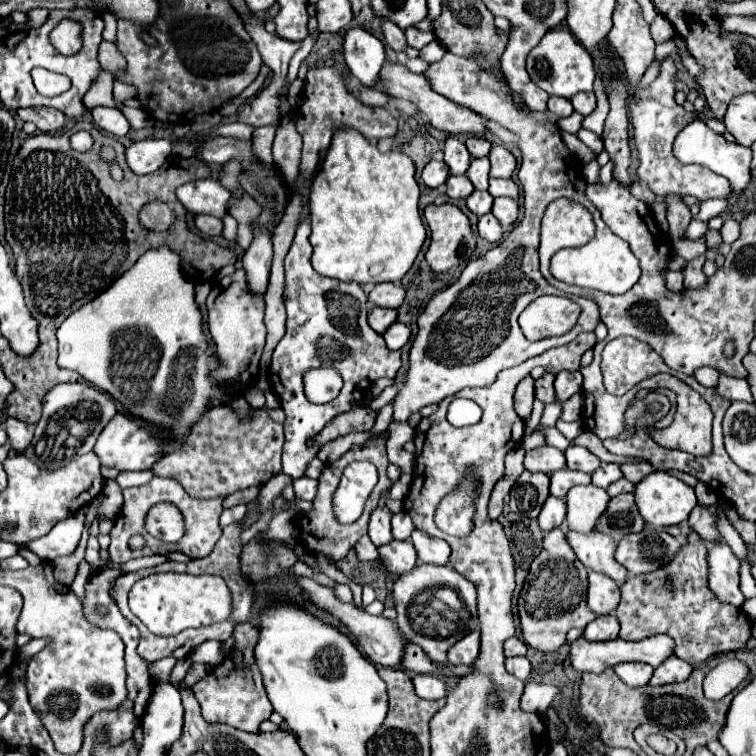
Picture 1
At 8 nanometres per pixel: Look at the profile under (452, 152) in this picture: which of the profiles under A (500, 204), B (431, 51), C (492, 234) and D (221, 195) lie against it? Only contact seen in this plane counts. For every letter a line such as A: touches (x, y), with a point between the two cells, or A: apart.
A: apart
B: apart
C: apart
D: apart

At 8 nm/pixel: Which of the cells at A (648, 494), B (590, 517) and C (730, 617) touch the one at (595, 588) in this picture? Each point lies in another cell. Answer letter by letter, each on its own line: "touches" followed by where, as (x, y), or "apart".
A: apart
B: apart
C: touches (619, 601)

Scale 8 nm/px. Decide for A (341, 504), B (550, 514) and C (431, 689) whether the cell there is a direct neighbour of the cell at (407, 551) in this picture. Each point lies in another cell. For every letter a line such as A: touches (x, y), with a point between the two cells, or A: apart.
A: apart
B: apart
C: apart

